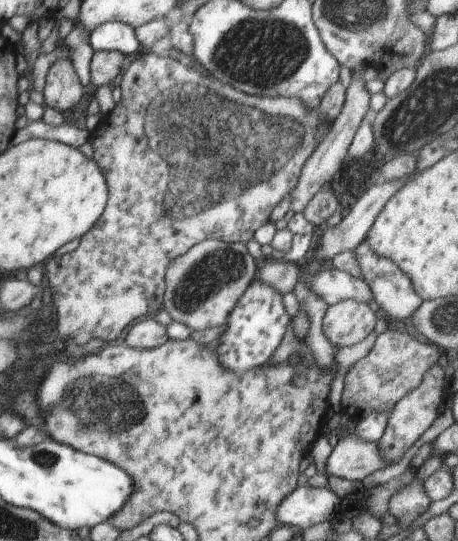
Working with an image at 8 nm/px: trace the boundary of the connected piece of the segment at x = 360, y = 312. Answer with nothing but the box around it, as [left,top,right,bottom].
[322,299,379,348]

